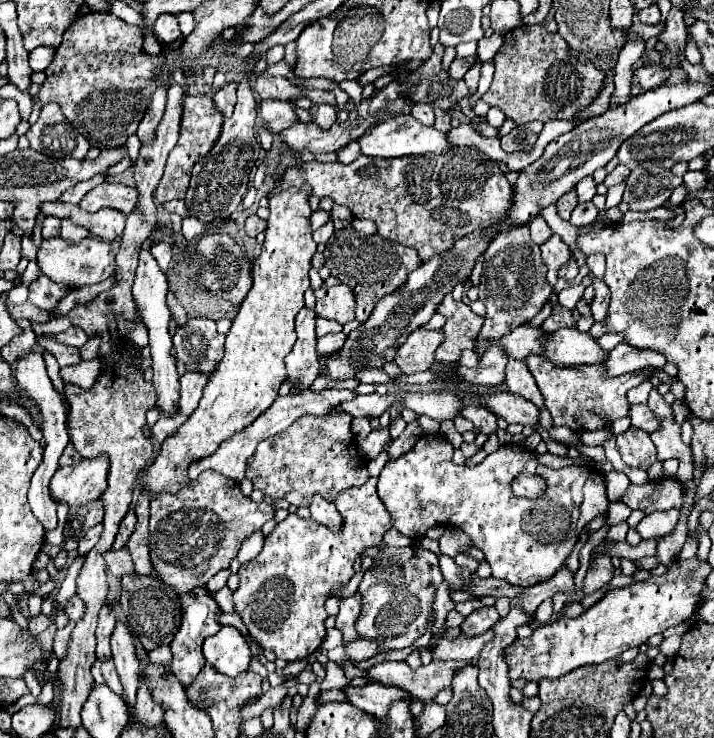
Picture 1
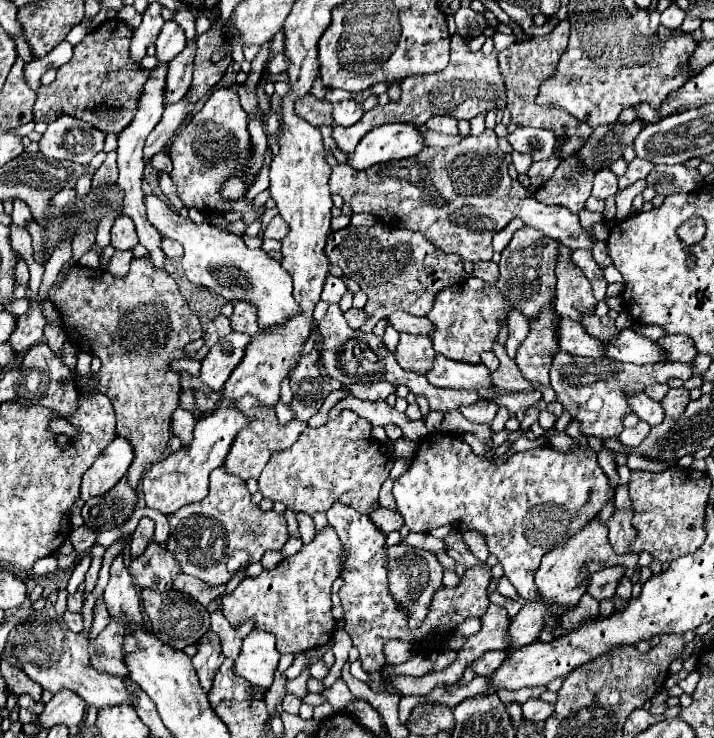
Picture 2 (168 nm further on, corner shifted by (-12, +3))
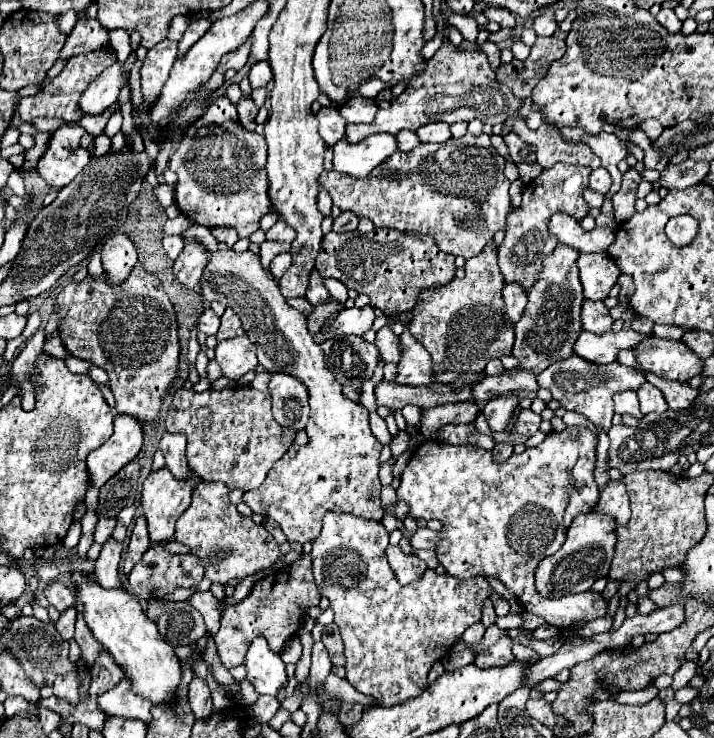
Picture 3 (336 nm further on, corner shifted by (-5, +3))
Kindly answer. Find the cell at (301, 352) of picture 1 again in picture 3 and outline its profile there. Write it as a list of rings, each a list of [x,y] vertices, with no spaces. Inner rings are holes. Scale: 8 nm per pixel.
[[[273,374],[269,394],[273,400],[273,418],[295,432],[303,430],[309,418],[309,394],[305,386],[289,374]]]

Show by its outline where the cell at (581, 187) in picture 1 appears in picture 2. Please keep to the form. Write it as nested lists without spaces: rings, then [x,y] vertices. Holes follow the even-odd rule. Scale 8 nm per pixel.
[[[602,168],[596,172],[594,176],[594,188],[592,188],[592,196],[594,198],[608,198],[614,196],[618,190],[618,178],[610,168]]]

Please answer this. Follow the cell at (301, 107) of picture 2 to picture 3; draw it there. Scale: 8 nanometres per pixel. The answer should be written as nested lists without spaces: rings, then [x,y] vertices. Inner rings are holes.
[[[333,106],[331,108],[321,108],[315,116],[319,120],[319,134],[329,146],[333,146],[335,142],[345,138],[347,124],[345,124],[345,118],[341,118],[337,108],[333,108]]]

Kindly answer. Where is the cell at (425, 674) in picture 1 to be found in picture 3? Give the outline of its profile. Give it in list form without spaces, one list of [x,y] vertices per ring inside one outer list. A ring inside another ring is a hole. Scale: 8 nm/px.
[[[503,636],[499,638],[491,648],[481,650],[477,654],[477,666],[479,668],[495,668],[495,666],[505,666],[509,662],[513,662],[513,652],[511,652],[511,638]]]

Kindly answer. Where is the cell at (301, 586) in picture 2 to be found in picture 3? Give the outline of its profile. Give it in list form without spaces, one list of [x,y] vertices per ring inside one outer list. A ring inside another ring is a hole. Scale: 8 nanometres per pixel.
[[[301,554],[301,560],[297,560],[289,570],[277,570],[257,582],[251,590],[251,594],[241,600],[237,606],[227,606],[221,618],[221,628],[213,636],[219,652],[221,664],[229,670],[235,666],[245,664],[245,654],[253,638],[263,636],[275,652],[281,652],[281,648],[289,642],[291,636],[297,634],[301,628],[301,622],[305,618],[305,610],[319,604],[319,590],[315,586],[313,574],[311,574],[311,556]]]

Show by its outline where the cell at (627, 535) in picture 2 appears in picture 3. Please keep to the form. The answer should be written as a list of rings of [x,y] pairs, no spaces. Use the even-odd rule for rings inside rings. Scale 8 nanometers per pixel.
[[[623,480],[607,482],[607,486],[601,490],[601,496],[599,496],[599,502],[597,502],[595,510],[615,516],[619,526],[629,522],[631,510],[629,510],[629,496],[627,496]]]

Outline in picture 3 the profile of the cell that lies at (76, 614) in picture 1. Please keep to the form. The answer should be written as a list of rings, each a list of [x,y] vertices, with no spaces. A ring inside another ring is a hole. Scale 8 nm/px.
[[[51,582],[45,586],[45,596],[49,600],[51,606],[55,606],[59,612],[71,608],[75,604],[75,596],[71,592],[71,588],[67,588],[61,582]]]

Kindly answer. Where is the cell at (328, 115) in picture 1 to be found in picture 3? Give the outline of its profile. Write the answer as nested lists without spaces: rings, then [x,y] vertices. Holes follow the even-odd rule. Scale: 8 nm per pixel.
[[[349,98],[343,106],[339,106],[339,114],[351,124],[357,124],[357,122],[371,124],[375,120],[377,110],[379,110],[377,102],[367,98]]]

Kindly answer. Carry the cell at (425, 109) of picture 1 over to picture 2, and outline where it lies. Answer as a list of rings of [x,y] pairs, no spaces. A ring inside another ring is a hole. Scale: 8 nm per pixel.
[[[432,116],[426,122],[426,128],[436,130],[436,132],[444,132],[444,134],[458,134],[456,118],[448,118],[448,116]]]

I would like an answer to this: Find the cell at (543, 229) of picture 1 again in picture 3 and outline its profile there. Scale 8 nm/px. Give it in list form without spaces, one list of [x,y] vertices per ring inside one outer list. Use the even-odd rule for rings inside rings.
[[[585,300],[581,318],[583,318],[585,330],[589,330],[589,332],[593,332],[593,334],[605,334],[605,332],[611,332],[613,318],[609,316],[609,310],[605,308],[603,302]]]

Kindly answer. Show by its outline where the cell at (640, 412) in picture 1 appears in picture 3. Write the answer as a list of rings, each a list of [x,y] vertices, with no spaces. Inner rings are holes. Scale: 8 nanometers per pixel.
[[[635,392],[615,394],[613,396],[613,402],[615,402],[615,412],[619,412],[619,414],[631,414],[635,418],[641,418],[639,400],[637,400],[637,394]]]

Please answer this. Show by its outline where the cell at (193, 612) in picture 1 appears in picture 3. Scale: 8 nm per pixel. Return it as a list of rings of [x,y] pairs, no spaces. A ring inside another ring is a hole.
[[[197,676],[193,678],[189,686],[189,704],[195,714],[195,720],[209,720],[213,716],[213,704],[211,704],[211,690],[205,682],[201,682]]]

